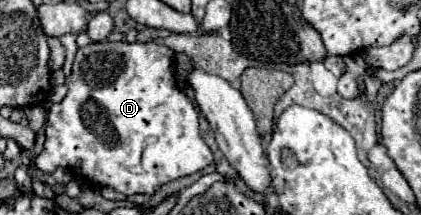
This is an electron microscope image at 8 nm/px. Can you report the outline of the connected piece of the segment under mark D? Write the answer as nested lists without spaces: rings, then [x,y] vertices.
[[[104,41],[104,43],[92,43],[88,47],[78,49],[76,59],[74,59],[74,67],[72,67],[72,75],[66,79],[68,93],[60,103],[50,107],[48,121],[46,121],[46,143],[44,143],[44,151],[34,161],[36,167],[40,171],[44,171],[44,173],[52,173],[56,167],[66,167],[68,171],[72,171],[78,177],[88,179],[90,183],[112,187],[112,189],[116,189],[116,191],[120,191],[124,195],[134,195],[134,193],[154,195],[162,185],[166,185],[166,183],[170,183],[174,179],[180,179],[184,175],[192,175],[192,173],[208,167],[212,163],[212,153],[210,153],[208,145],[202,141],[202,137],[200,137],[198,113],[196,113],[192,101],[174,85],[172,65],[174,65],[174,51],[168,49],[166,45],[158,45],[158,43],[124,43],[124,41],[110,43],[110,41]]]

